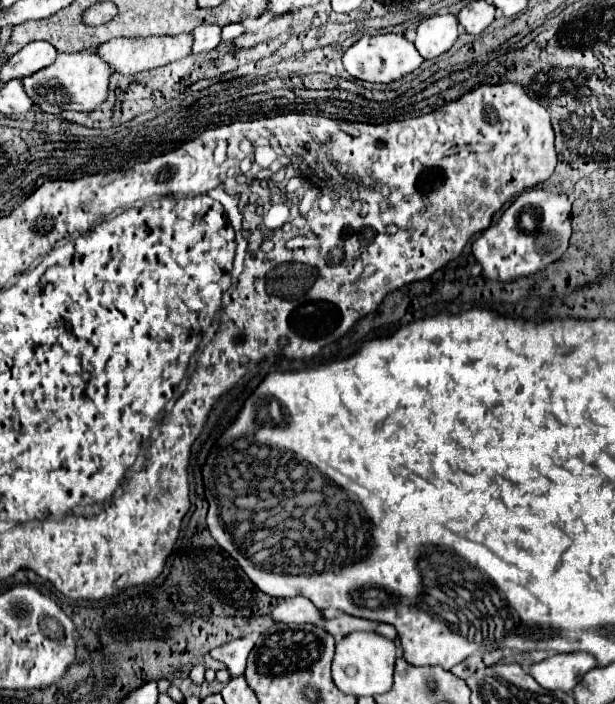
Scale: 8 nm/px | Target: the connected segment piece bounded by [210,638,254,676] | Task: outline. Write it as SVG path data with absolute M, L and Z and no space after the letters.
M240 638L240 640L232 640L232 642L224 644L224 646L214 648L214 650L210 652L210 656L212 656L214 660L224 662L224 664L230 668L230 674L232 674L232 676L240 676L240 674L244 674L246 658L248 658L252 646L254 646L252 640Z

